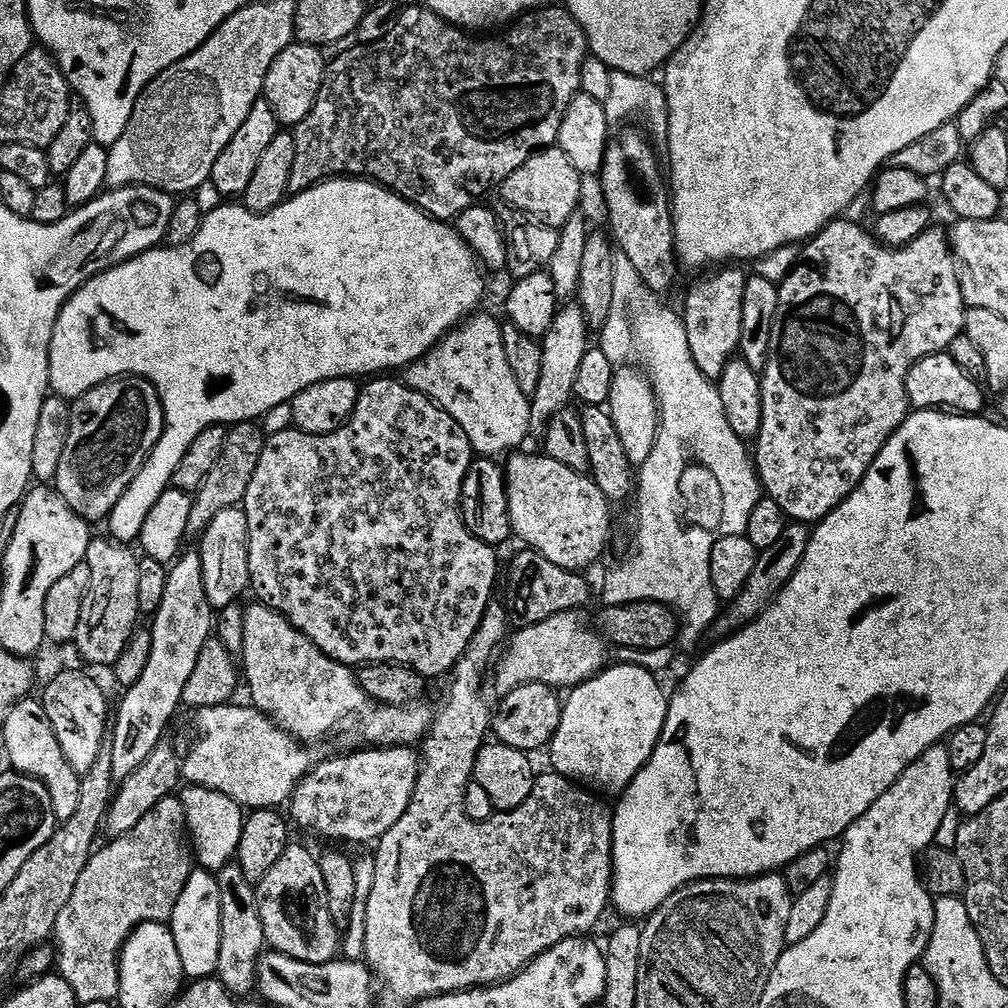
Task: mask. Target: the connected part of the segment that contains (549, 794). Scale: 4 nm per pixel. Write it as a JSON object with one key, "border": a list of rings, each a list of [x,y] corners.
{"border":[[[493,602],[488,605],[486,614],[482,618],[482,622],[478,626],[478,630],[474,634],[474,638],[470,642],[470,646],[466,650],[466,654],[462,654],[462,658],[456,663],[456,667],[452,669],[450,673],[450,679],[447,681],[448,689],[444,692],[444,701],[440,704],[440,709],[437,707],[435,709],[434,715],[432,717],[432,725],[428,727],[428,734],[424,737],[422,741],[422,747],[424,747],[424,756],[419,757],[420,762],[420,773],[416,778],[416,785],[412,791],[412,801],[410,806],[406,806],[406,812],[402,814],[402,818],[398,818],[398,822],[394,822],[394,826],[390,830],[386,830],[386,834],[381,836],[378,843],[375,845],[376,852],[374,851],[374,886],[370,886],[370,898],[366,902],[366,918],[364,919],[364,926],[362,929],[362,935],[364,935],[364,956],[363,959],[366,961],[373,977],[385,988],[386,991],[392,995],[392,1000],[396,1004],[412,1004],[415,1005],[421,1000],[428,1000],[431,996],[444,996],[448,992],[467,992],[470,988],[490,988],[494,984],[501,984],[503,980],[510,980],[512,977],[519,974],[523,968],[526,967],[528,963],[534,958],[538,958],[546,950],[550,950],[554,946],[558,946],[558,942],[562,942],[566,938],[571,936],[582,936],[591,933],[591,928],[599,922],[604,916],[604,911],[610,908],[610,897],[614,892],[614,816],[603,804],[603,799],[597,798],[589,789],[579,785],[574,784],[572,781],[567,780],[564,776],[558,775],[555,770],[548,770],[548,773],[537,775],[536,785],[534,790],[530,794],[530,798],[526,798],[526,802],[522,802],[522,806],[518,806],[514,810],[509,812],[496,812],[489,820],[472,820],[463,812],[462,810],[462,783],[460,784],[460,776],[468,776],[470,772],[470,752],[468,756],[468,739],[472,736],[472,724],[476,724],[479,720],[487,721],[490,716],[490,704],[484,701],[484,675],[489,675],[490,669],[494,664],[494,657],[503,649],[506,641],[510,636],[510,621],[508,618],[508,611],[503,606],[503,603]]]}

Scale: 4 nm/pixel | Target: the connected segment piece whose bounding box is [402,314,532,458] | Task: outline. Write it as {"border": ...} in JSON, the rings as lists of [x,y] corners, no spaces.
{"border":[[[473,315],[459,323],[425,356],[403,369],[402,382],[430,398],[470,438],[473,453],[484,458],[512,454],[530,436],[530,398],[518,386],[502,346],[502,324],[492,316]]]}

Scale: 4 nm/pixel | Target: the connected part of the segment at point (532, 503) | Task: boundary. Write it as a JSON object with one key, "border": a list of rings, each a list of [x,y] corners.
{"border":[[[543,454],[520,455],[509,455],[508,465],[505,463],[502,468],[504,482],[508,487],[508,509],[515,539],[520,539],[525,549],[542,554],[542,558],[550,558],[554,566],[562,566],[571,572],[588,570],[584,568],[590,567],[608,544],[613,511],[610,501],[602,494],[602,490],[598,490],[591,475],[570,470],[570,466],[562,466],[562,462],[554,462],[554,458]]]}

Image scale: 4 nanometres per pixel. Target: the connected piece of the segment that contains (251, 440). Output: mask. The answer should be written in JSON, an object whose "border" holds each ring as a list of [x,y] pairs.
{"border":[[[259,423],[234,424],[228,428],[226,446],[222,450],[222,458],[206,474],[206,482],[192,496],[192,509],[188,523],[188,536],[199,538],[204,531],[218,518],[218,514],[227,508],[243,505],[246,490],[250,486],[250,478],[254,478],[254,470],[258,470],[258,458],[262,454],[265,442],[264,429]]]}

